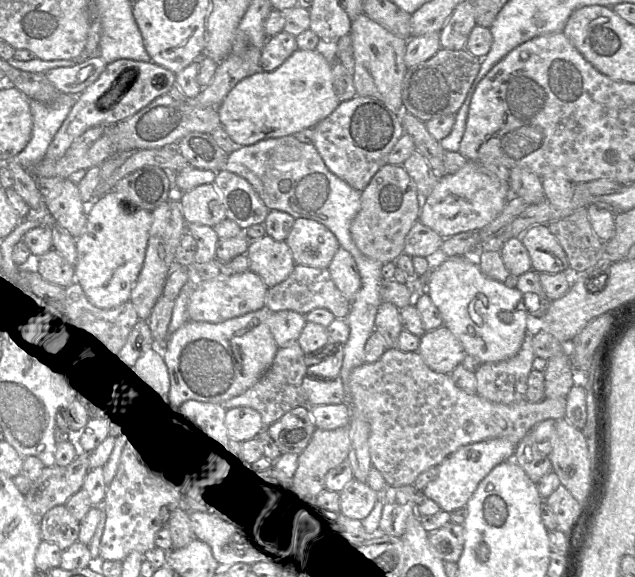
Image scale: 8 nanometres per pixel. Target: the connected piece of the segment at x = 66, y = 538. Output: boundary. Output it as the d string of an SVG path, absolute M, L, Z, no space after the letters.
M66 503L56 505L41 518L42 539L54 542L65 550L78 540L80 521L71 514Z

